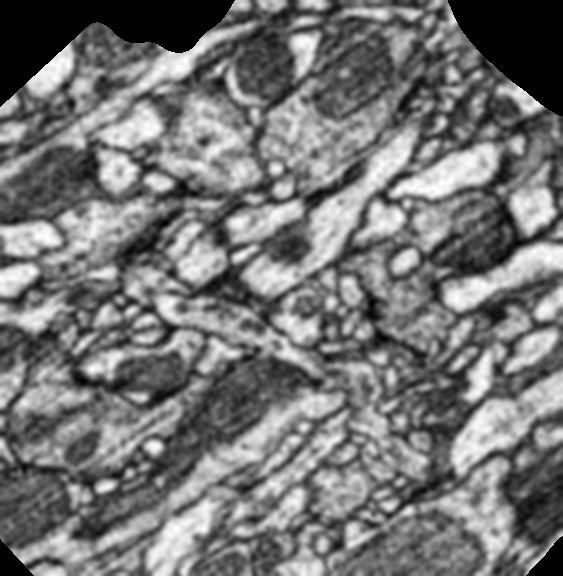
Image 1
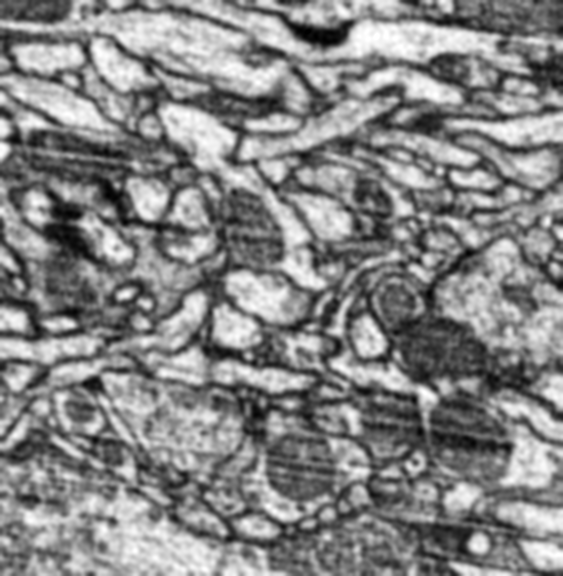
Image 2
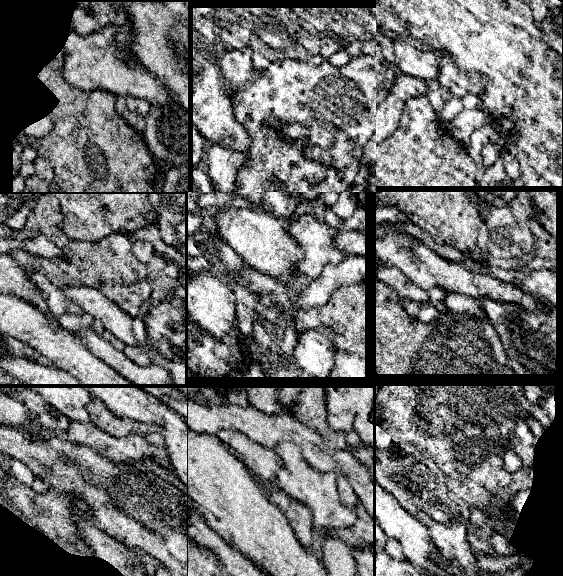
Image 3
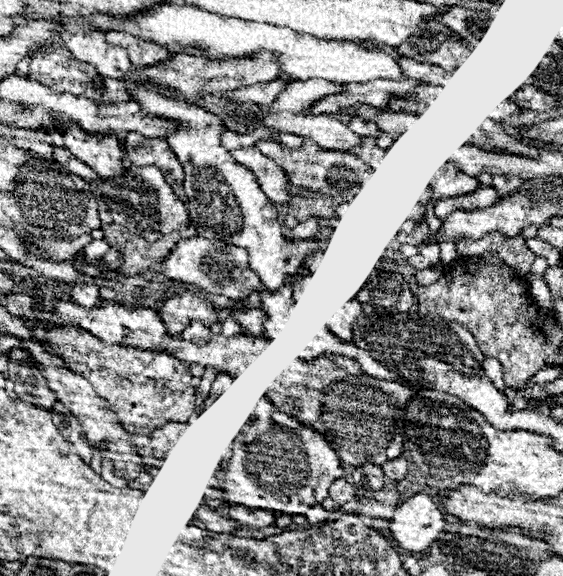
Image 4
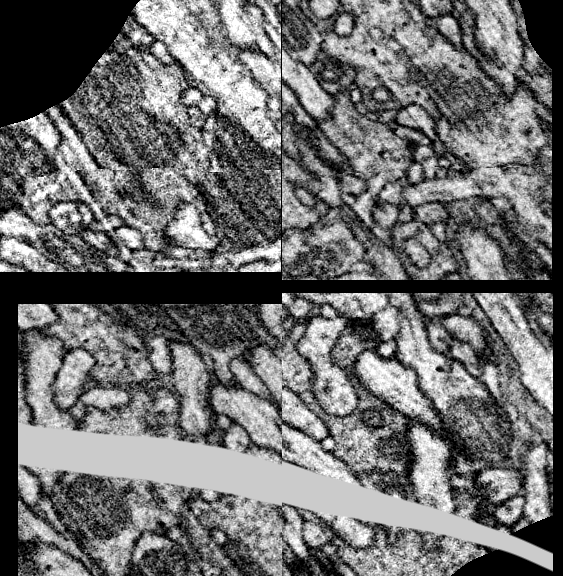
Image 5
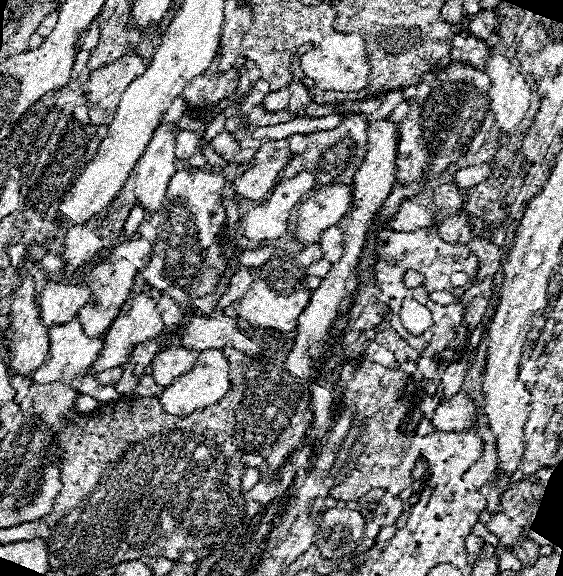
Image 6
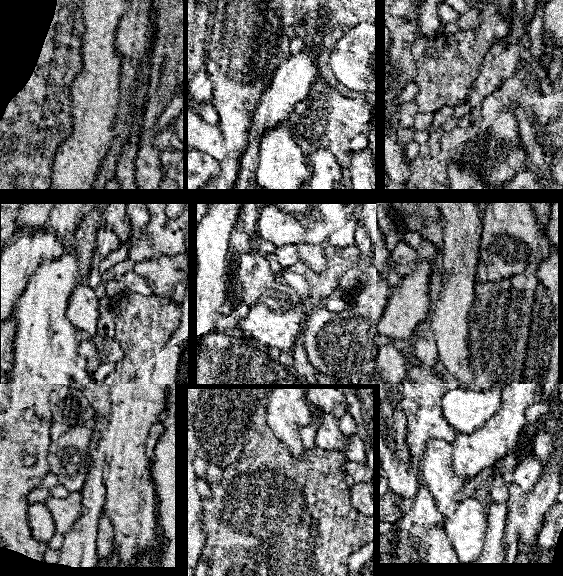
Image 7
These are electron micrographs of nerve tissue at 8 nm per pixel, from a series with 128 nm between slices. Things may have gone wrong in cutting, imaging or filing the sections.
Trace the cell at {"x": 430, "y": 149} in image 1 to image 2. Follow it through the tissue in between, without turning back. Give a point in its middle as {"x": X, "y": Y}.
{"x": 431, "y": 260}

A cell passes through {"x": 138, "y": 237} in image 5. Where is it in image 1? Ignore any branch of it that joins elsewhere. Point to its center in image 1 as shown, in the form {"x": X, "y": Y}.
{"x": 148, "y": 319}

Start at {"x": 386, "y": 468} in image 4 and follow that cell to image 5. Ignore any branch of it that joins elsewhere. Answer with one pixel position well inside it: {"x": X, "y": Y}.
{"x": 438, "y": 336}

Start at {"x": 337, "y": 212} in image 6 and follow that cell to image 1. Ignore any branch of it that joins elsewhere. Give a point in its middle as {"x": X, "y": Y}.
{"x": 527, "y": 264}

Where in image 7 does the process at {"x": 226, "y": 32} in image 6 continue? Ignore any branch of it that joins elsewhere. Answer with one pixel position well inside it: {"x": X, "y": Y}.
{"x": 499, "y": 63}

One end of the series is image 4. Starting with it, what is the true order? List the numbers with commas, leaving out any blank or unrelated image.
4, 2, 3, 6, 7, 5, 1

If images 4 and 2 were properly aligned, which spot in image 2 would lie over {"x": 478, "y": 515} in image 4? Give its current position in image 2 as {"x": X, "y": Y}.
{"x": 503, "y": 515}

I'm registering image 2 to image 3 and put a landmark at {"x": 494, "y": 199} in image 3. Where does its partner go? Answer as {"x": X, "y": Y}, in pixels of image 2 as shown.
{"x": 103, "y": 434}

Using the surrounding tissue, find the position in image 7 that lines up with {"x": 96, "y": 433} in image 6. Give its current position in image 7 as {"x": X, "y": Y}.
{"x": 346, "y": 526}

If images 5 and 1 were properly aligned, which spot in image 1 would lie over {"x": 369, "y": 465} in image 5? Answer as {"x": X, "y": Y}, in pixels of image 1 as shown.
{"x": 451, "y": 205}

